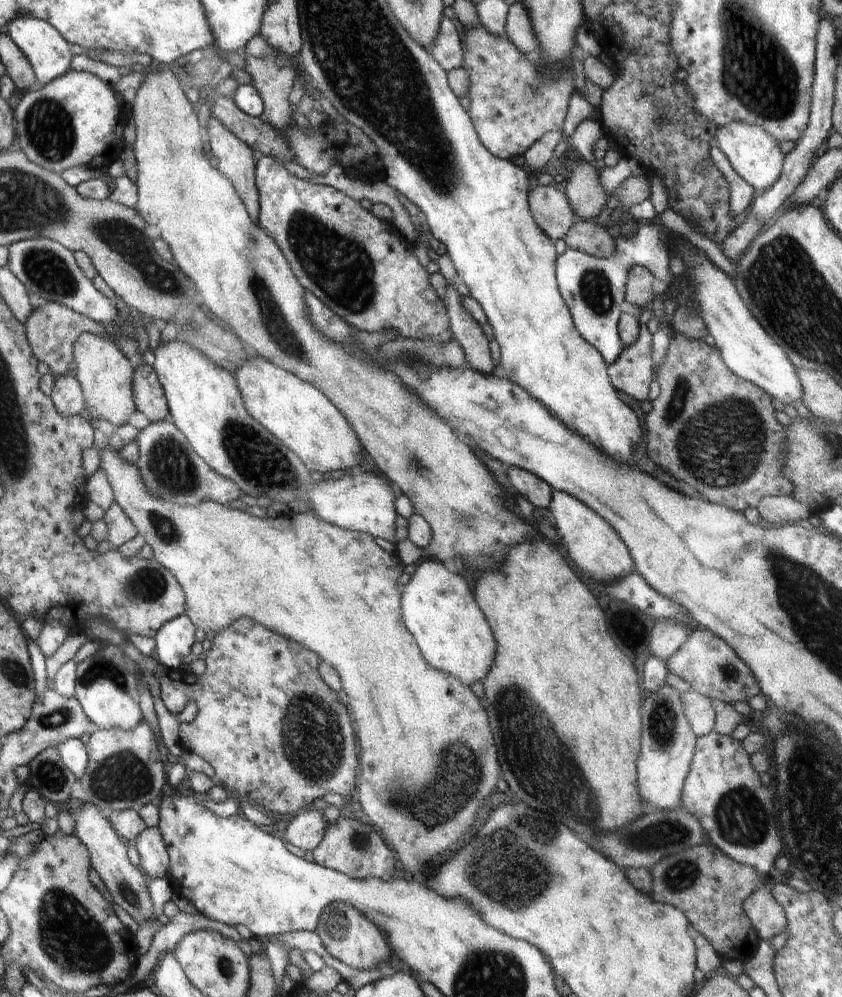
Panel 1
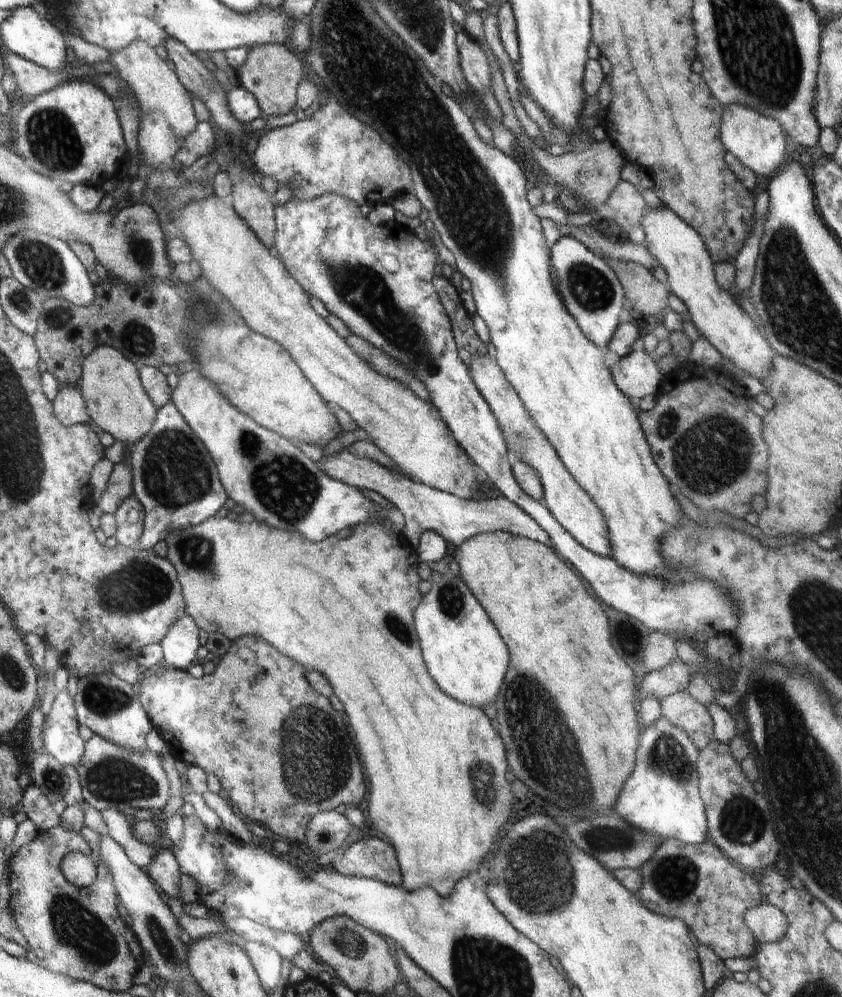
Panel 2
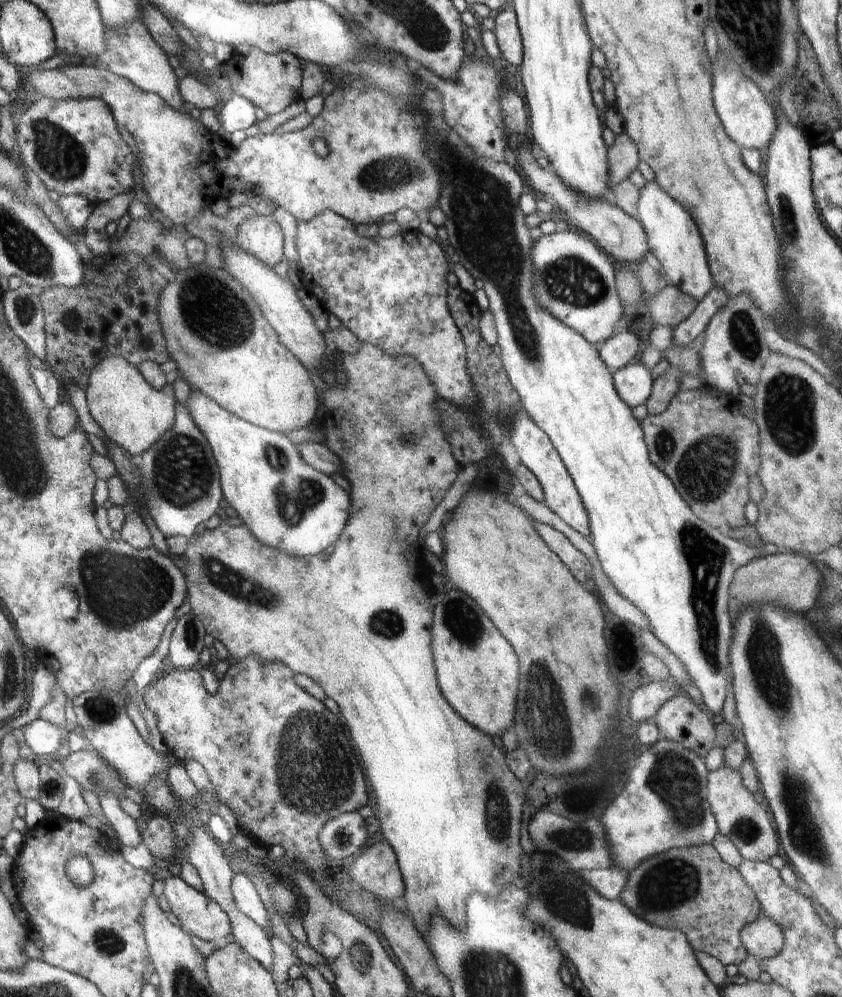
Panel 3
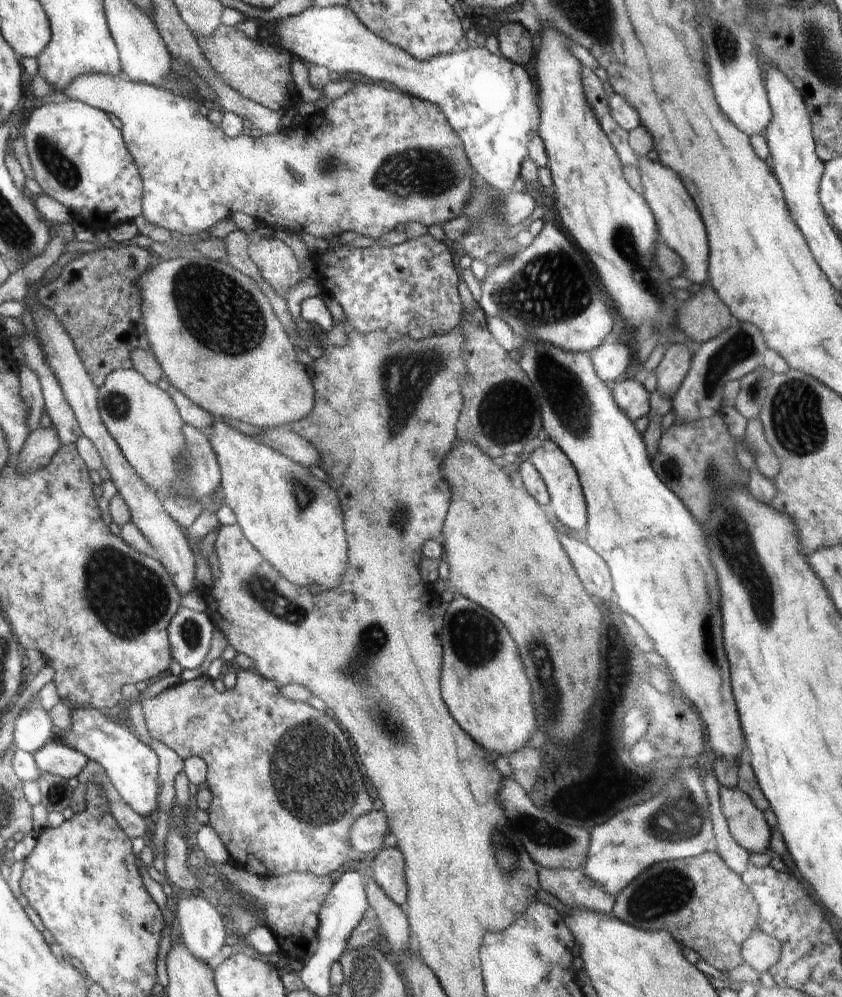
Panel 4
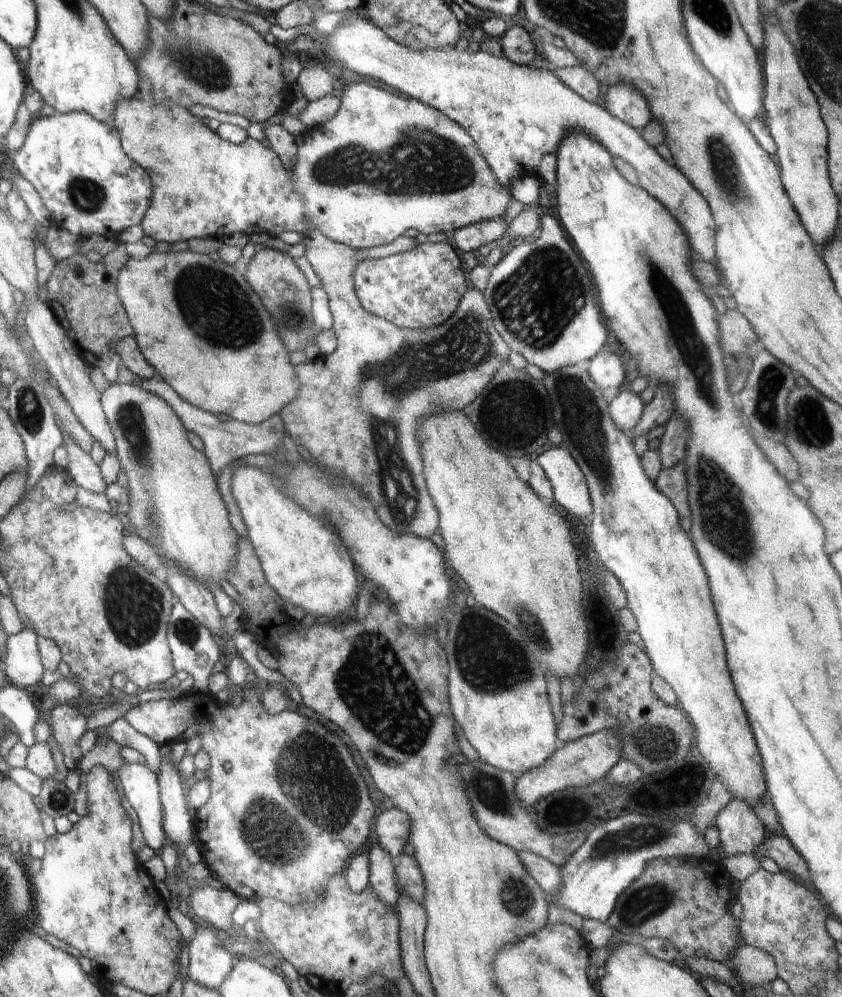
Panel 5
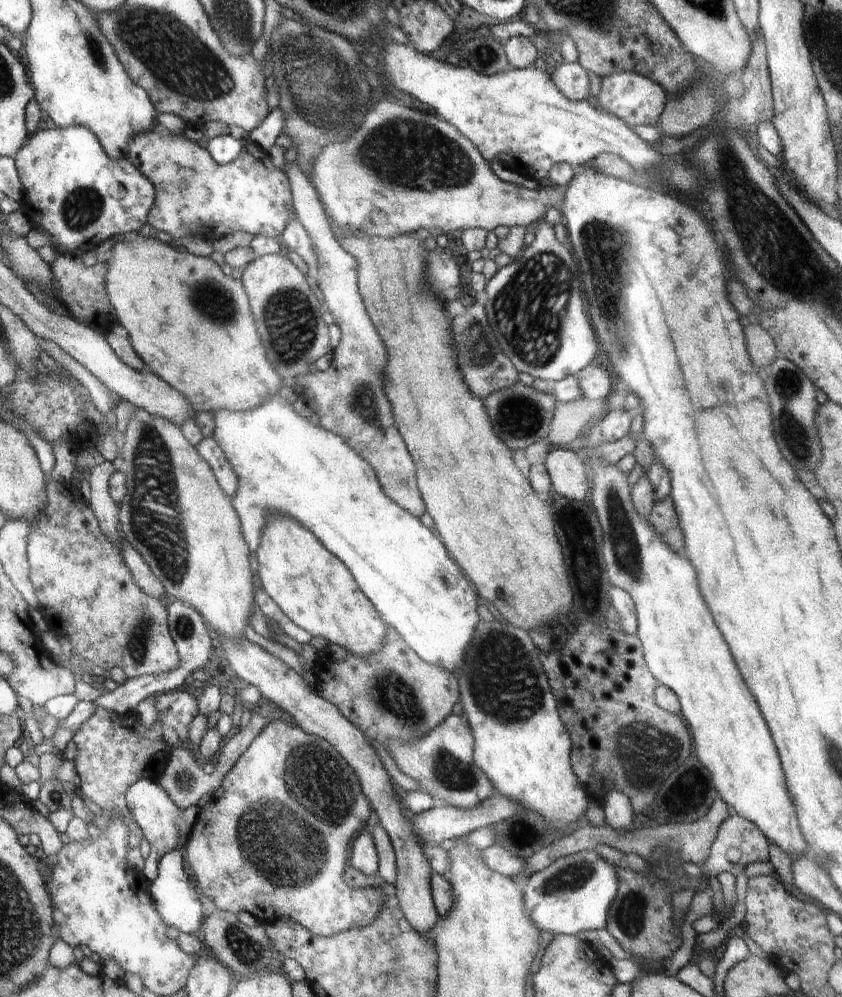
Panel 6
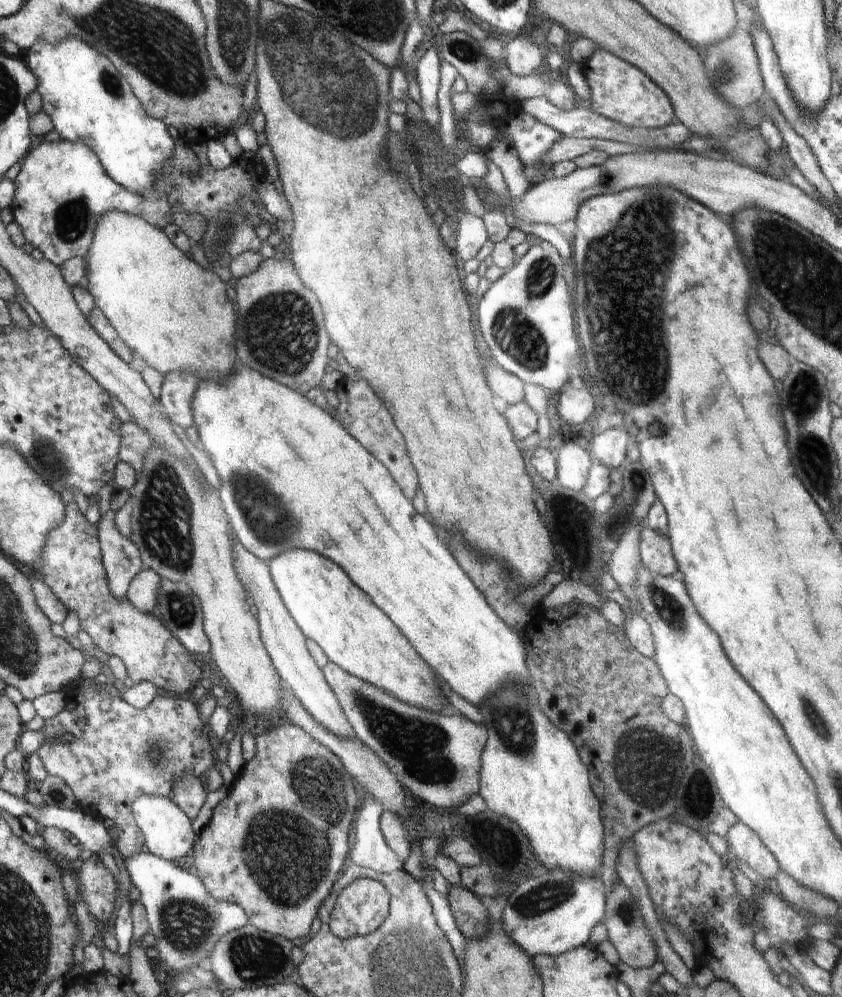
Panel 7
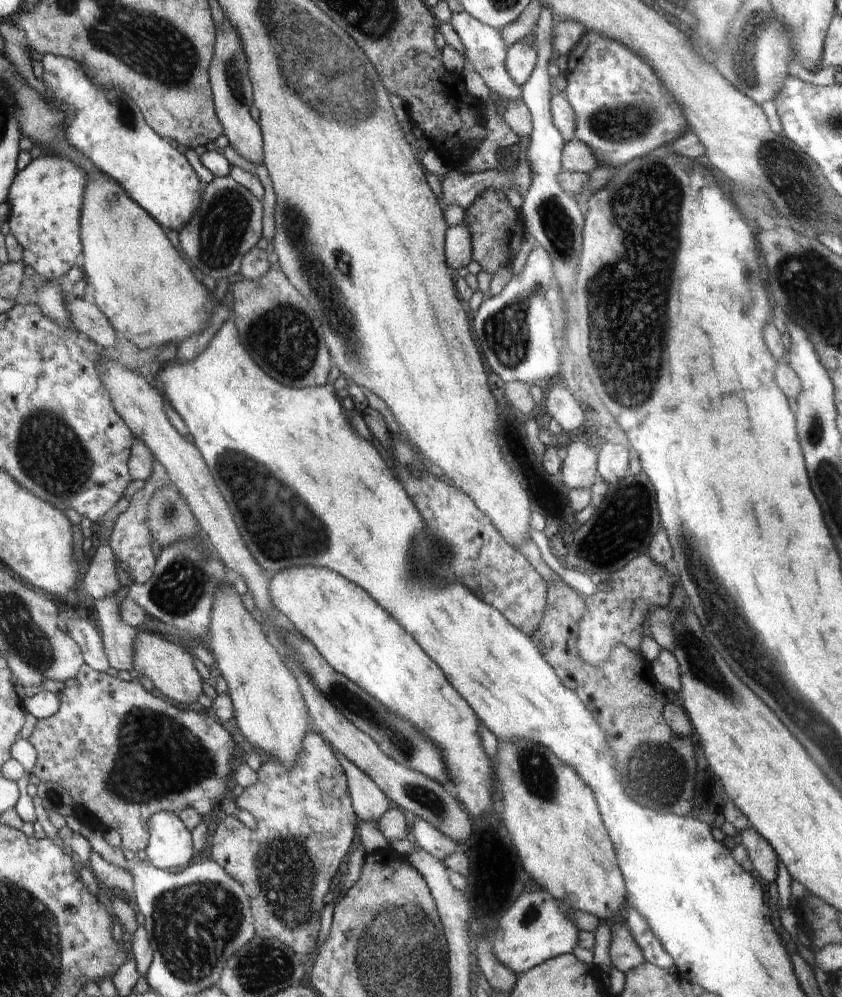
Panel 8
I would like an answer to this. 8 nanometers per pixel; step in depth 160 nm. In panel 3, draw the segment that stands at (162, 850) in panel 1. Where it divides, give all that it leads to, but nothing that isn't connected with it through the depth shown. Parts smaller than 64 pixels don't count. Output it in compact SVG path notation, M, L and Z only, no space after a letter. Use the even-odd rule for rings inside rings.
M170 876L164 881L164 897L165 907L180 923L180 928L200 940L222 943L230 940L231 922L225 910L211 898L209 899L202 891L197 891L188 885L180 876Z

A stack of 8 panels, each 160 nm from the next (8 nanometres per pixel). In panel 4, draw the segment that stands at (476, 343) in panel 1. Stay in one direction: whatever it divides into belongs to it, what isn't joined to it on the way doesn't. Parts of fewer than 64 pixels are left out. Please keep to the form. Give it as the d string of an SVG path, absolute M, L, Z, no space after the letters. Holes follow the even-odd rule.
M541 436L532 448L532 464L540 472L541 479L546 482L546 488L550 492L550 506L558 520L566 524L572 530L584 530L587 526L587 504L580 484L580 479L573 464L562 449L550 438Z

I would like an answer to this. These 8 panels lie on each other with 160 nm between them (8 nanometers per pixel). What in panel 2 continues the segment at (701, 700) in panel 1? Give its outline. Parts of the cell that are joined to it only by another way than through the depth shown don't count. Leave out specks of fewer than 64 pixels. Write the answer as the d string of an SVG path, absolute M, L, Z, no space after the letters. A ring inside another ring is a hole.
M687 691L677 692L660 701L661 716L686 732L701 751L713 741L713 720L708 709Z

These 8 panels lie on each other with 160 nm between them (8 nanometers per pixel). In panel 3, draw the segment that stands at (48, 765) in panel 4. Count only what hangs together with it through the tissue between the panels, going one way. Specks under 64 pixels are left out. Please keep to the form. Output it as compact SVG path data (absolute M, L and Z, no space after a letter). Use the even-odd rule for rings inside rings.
M93 749L86 752L72 751L66 758L58 761L64 772L72 776L88 792L100 794L110 790L118 798L124 797L122 794L124 785L117 772Z

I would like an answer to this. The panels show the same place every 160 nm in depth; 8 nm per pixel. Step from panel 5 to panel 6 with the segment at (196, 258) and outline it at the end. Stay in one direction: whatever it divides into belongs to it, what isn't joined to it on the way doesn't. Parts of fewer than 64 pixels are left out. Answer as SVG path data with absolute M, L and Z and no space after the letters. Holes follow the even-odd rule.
M128 231L121 235L121 237L116 237L106 264L105 280L107 295L112 308L115 310L115 315L118 317L119 324L128 333L129 341L136 354L144 361L147 370L152 371L156 376L159 376L171 385L172 388L183 393L187 397L187 400L191 401L192 407L197 413L201 411L213 412L218 409L229 411L250 410L250 408L258 406L264 396L274 394L280 388L280 376L276 374L276 370L266 360L264 346L260 344L258 332L254 328L254 320L252 320L252 314L250 314L250 300L245 288L242 288L242 280L234 280L234 278L230 278L230 274L226 276L220 270L220 266L216 266L214 262L210 262L210 258L198 258L198 256L192 256L188 252L178 252L172 246L168 246L168 244L156 240L156 238L144 238L144 236L140 235L139 231Z

